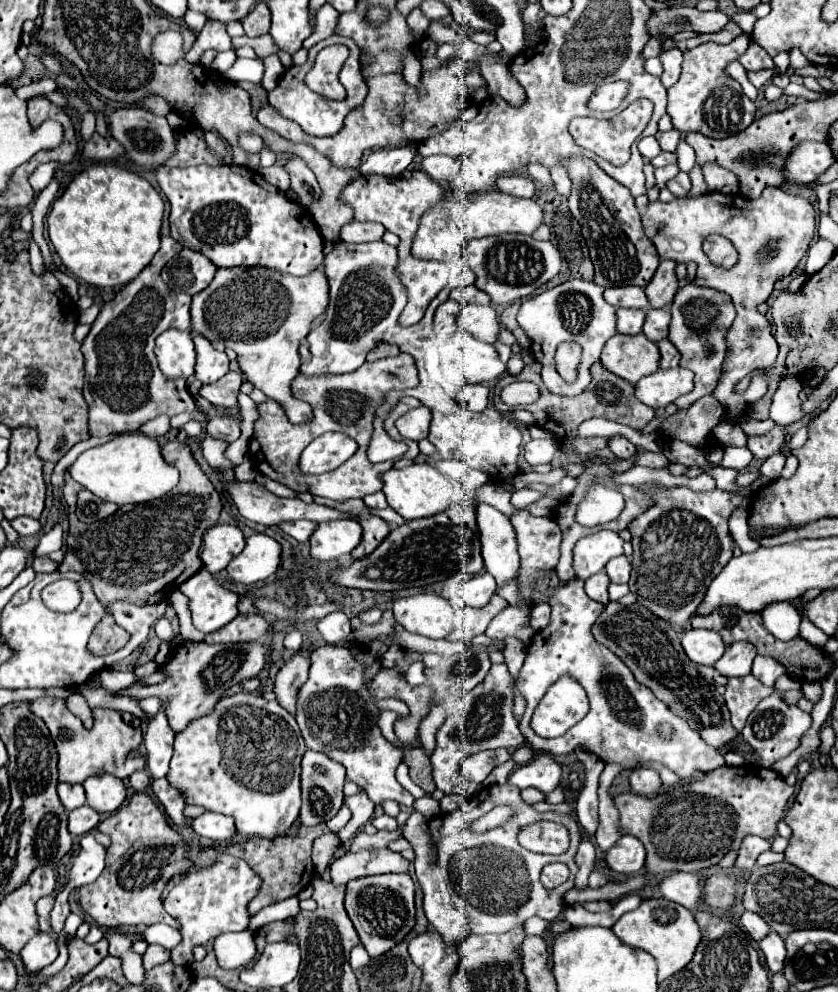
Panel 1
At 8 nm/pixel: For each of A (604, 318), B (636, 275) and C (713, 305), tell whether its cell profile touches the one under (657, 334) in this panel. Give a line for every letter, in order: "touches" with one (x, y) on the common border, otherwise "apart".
A: apart
B: apart
C: touches (669, 324)

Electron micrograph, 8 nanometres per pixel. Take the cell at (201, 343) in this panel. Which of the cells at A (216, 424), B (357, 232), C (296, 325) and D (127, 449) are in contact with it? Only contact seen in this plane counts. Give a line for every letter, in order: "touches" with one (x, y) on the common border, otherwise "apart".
A: apart
B: apart
C: touches (201, 335)
D: apart

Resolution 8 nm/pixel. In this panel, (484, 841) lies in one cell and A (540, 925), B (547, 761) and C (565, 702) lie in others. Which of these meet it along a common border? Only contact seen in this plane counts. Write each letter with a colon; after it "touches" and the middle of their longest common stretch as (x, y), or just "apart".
A: touches (536, 916)
B: touches (515, 785)
C: apart

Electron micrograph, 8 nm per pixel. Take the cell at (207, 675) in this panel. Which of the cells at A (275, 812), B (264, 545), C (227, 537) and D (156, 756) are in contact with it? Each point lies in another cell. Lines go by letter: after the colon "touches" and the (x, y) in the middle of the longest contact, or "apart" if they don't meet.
A: touches (200, 717)
B: apart
C: apart
D: touches (167, 720)

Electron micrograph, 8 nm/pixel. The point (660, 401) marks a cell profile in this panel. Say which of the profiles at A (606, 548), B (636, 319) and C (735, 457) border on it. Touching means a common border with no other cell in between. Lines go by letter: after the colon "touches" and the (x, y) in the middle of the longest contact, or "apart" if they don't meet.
A: apart
B: apart
C: apart

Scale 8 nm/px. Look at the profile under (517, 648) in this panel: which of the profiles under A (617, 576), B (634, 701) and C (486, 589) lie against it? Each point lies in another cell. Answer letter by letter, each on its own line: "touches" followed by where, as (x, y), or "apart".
A: apart
B: touches (522, 663)
C: apart

